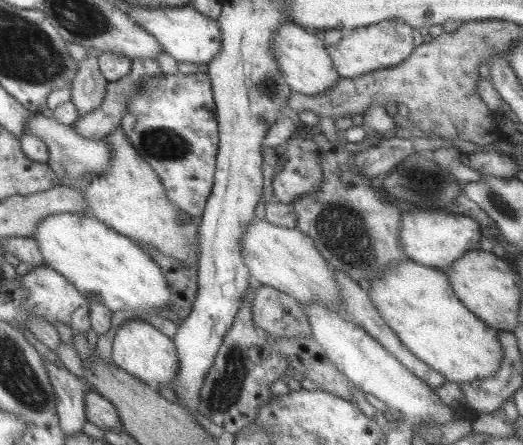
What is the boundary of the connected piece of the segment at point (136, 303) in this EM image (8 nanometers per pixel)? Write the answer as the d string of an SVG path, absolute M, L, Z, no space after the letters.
M49 214L45 216L36 227L33 239L40 250L40 256L44 265L55 270L67 282L76 288L76 291L84 296L88 302L94 300L106 306L110 313L124 311L135 312L136 315L151 313L152 311L164 311L170 299L170 290L166 286L166 280L160 268L148 253L132 239L118 234L118 231L108 228L97 218L85 214Z

